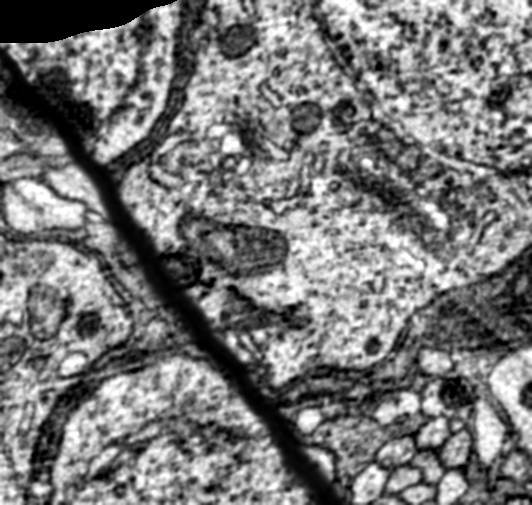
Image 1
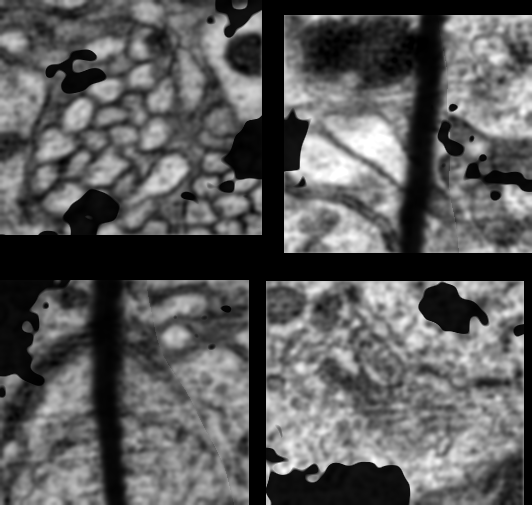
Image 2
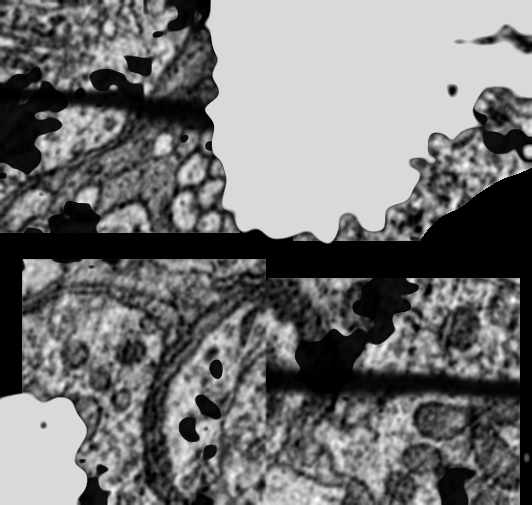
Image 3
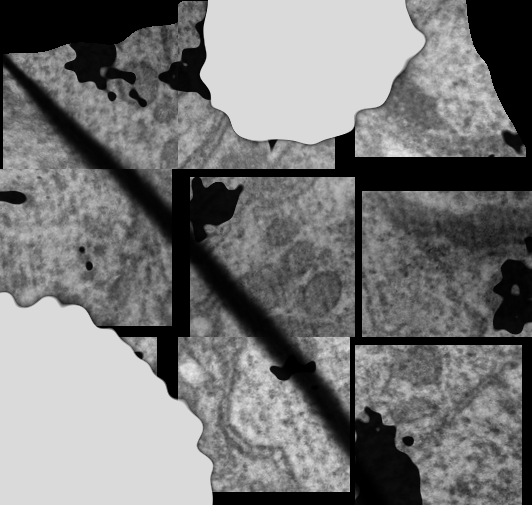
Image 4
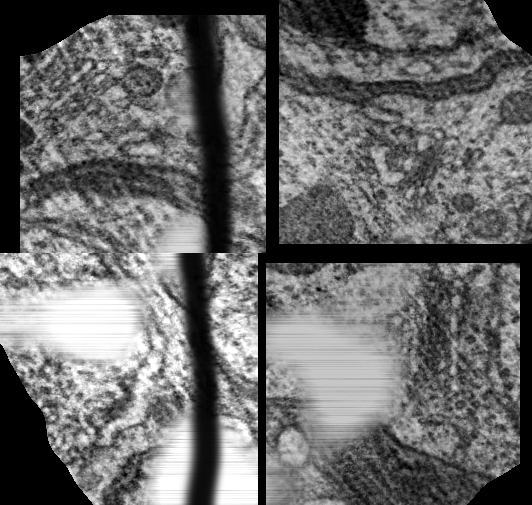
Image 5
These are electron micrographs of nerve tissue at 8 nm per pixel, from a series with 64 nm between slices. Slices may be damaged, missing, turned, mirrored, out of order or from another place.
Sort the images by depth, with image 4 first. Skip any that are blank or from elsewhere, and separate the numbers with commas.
4, 3, 2, 1, 5

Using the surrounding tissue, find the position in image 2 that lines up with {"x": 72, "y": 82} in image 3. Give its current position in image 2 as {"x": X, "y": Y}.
{"x": 348, "y": 455}

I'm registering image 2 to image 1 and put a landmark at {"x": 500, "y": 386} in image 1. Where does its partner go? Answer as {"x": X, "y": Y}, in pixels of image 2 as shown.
{"x": 205, "y": 40}

